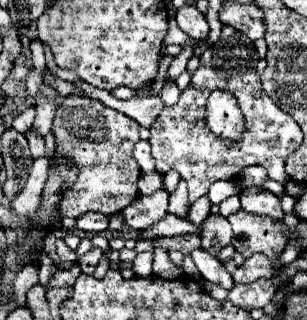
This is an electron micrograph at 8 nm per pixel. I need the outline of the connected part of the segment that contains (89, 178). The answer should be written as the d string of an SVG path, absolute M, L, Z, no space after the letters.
M66 97L56 111L54 135L56 151L70 157L80 167L80 179L76 179L74 189L64 193L60 203L60 215L80 217L88 211L112 215L128 207L138 197L138 177L140 167L132 157L132 147L140 141L140 125L102 105L90 97Z

